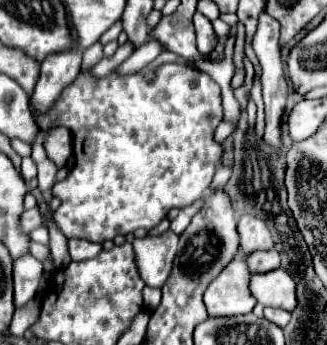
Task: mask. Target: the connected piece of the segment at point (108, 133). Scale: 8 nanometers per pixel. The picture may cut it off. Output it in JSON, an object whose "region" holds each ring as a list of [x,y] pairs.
{"region":[[[164,63],[156,69],[156,79],[154,81],[146,81],[144,77],[140,77],[138,73],[134,75],[128,75],[128,77],[120,77],[116,73],[110,73],[102,79],[96,79],[90,75],[90,71],[86,73],[80,73],[78,79],[68,85],[62,93],[62,97],[58,99],[58,103],[54,105],[54,109],[48,113],[48,115],[42,115],[40,117],[40,129],[48,129],[48,127],[68,127],[72,131],[72,145],[74,145],[74,157],[76,157],[76,163],[74,163],[74,169],[68,173],[68,177],[64,181],[58,181],[52,189],[52,195],[54,197],[60,197],[62,205],[54,211],[54,219],[58,223],[58,227],[62,229],[62,233],[72,239],[72,237],[80,237],[80,239],[88,239],[88,241],[94,241],[94,243],[104,243],[106,239],[114,239],[116,235],[128,235],[128,233],[134,233],[136,229],[154,229],[166,215],[170,209],[182,209],[182,207],[188,207],[192,205],[196,199],[204,197],[210,183],[212,183],[212,177],[222,161],[222,145],[214,141],[214,131],[218,127],[218,123],[224,119],[224,111],[222,111],[222,97],[220,97],[220,87],[210,79],[208,73],[204,71],[198,71],[198,69],[192,69],[188,65],[180,65],[180,63]]]}

